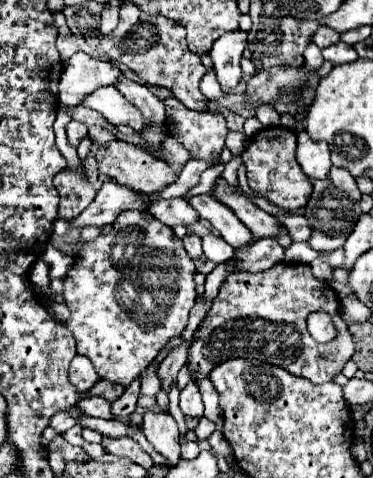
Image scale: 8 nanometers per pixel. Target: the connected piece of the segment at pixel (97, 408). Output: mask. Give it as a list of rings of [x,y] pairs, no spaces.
[[[103,398],[79,400],[79,406],[81,406],[81,412],[87,412],[91,416],[97,416],[97,418],[113,418],[111,404],[107,400],[103,400]]]

